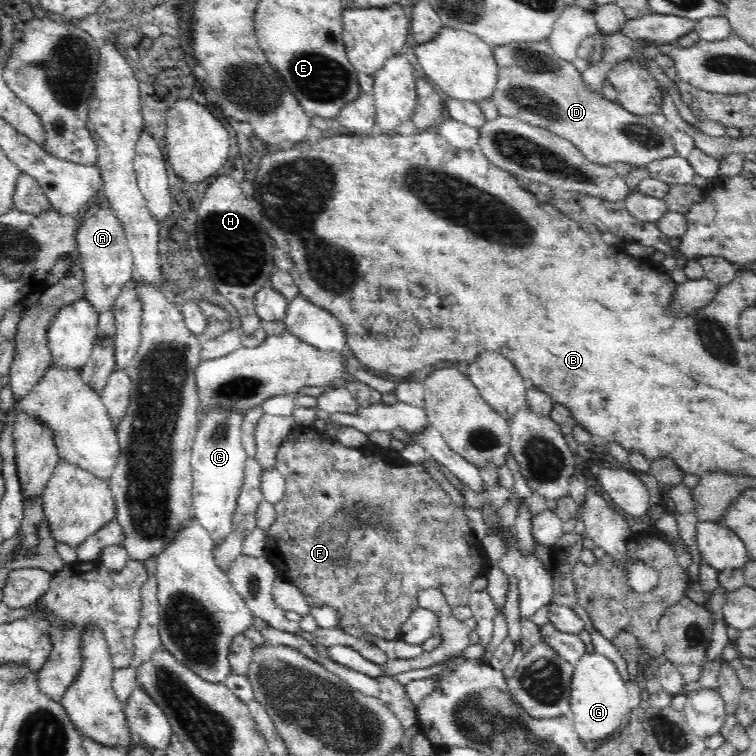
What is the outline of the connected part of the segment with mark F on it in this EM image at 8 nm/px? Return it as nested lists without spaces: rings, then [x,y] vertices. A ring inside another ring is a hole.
[[[295,424],[289,433],[283,437],[282,444],[277,452],[276,470],[281,473],[285,480],[285,495],[280,502],[274,503],[276,509],[276,522],[266,530],[266,556],[277,563],[279,573],[298,586],[302,591],[306,602],[310,606],[333,606],[340,612],[341,621],[338,627],[344,632],[362,637],[362,630],[373,632],[385,638],[394,640],[400,638],[402,624],[419,607],[419,592],[426,588],[437,588],[442,591],[450,606],[469,604],[471,597],[471,584],[478,575],[486,575],[489,570],[490,560],[482,547],[476,543],[473,530],[468,526],[468,518],[462,513],[462,509],[456,505],[449,494],[442,489],[438,481],[432,479],[425,470],[423,463],[408,466],[397,465],[387,461],[378,454],[368,454],[362,449],[343,445],[337,440],[324,439],[325,433],[315,427]]]

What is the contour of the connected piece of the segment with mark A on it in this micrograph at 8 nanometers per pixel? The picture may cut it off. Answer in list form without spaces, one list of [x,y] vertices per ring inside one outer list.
[[[102,205],[98,212],[82,222],[77,232],[77,252],[85,272],[85,297],[99,313],[104,308],[113,308],[122,286],[133,278],[134,268],[134,256],[113,205]]]

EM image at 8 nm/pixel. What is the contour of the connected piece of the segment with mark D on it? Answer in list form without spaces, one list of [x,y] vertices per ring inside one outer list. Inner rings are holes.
[[[549,39],[540,42],[510,43],[501,47],[491,45],[498,62],[499,79],[490,98],[502,116],[516,117],[528,124],[545,128],[570,141],[590,161],[596,164],[625,162],[644,167],[653,160],[670,158],[677,154],[670,133],[645,116],[628,112],[616,100],[608,100],[600,90],[585,83],[581,72],[570,61],[564,61],[550,46]]]

